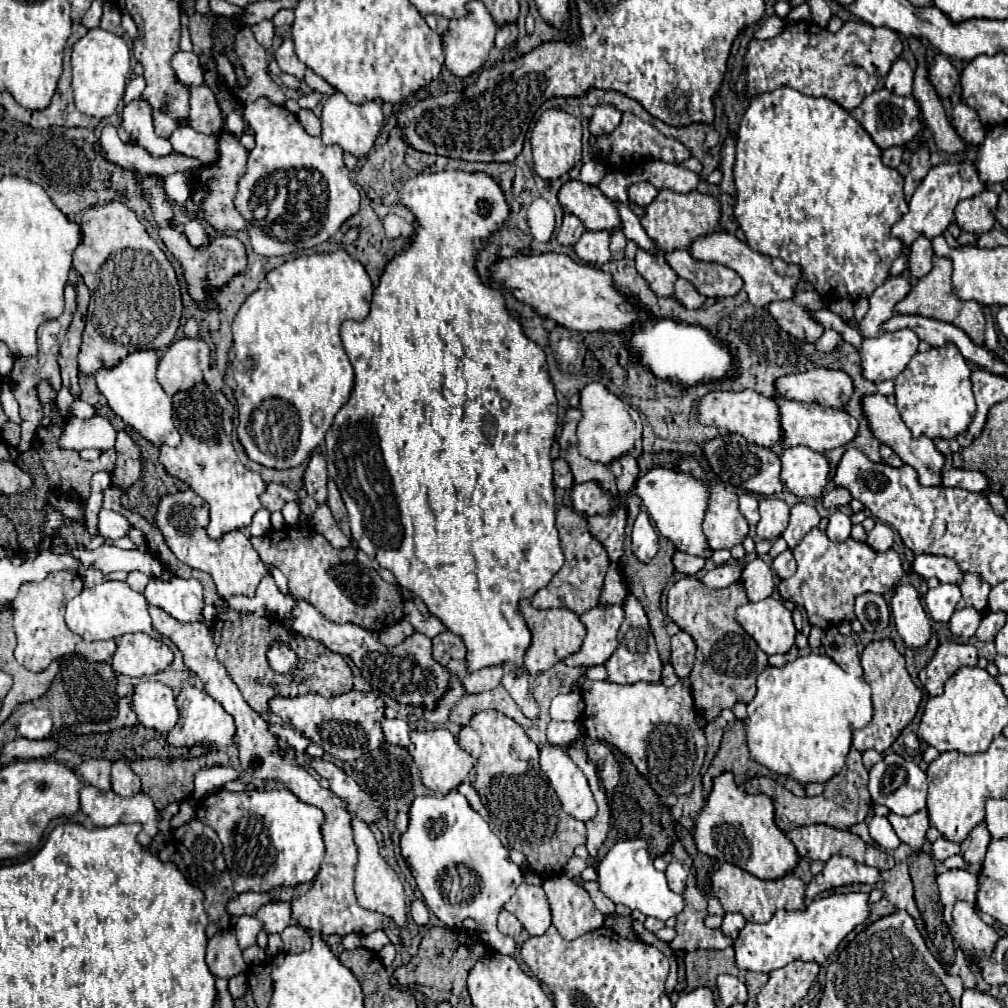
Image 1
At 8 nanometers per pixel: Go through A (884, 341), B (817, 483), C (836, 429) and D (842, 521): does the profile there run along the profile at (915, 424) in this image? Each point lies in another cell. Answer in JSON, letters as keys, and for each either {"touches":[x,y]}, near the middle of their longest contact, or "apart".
{"A":{"touches":[905,367]},"B":"apart","C":"apart","D":"apart"}

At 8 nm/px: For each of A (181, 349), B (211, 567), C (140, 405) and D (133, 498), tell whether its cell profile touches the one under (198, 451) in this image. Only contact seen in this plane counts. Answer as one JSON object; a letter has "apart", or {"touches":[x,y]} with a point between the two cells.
{"A":{"touches":[188,388]},"B":{"touches":[208,516]},"C":{"touches":[175,428]},"D":{"touches":[167,470]}}

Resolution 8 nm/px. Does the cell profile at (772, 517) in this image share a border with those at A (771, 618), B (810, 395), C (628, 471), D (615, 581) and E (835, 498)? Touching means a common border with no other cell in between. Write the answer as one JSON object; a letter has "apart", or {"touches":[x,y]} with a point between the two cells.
{"A":"apart","B":"apart","C":"apart","D":"apart","E":"apart"}

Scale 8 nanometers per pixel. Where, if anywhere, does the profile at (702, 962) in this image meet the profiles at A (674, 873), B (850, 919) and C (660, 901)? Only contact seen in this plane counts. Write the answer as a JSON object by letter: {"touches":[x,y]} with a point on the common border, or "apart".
{"A":"apart","B":{"touches":[735,961]},"C":"apart"}

